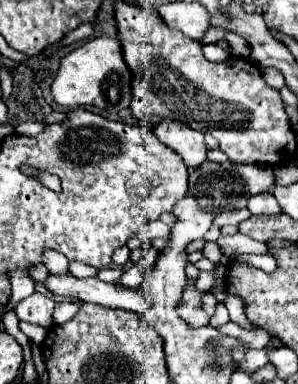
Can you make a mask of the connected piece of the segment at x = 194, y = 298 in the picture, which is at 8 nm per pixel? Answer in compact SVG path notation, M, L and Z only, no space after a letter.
M194 280L186 282L184 288L184 296L182 296L182 306L178 308L178 314L182 320L186 320L190 326L206 326L208 324L208 314L202 308L202 298L206 296L206 292L196 288Z

